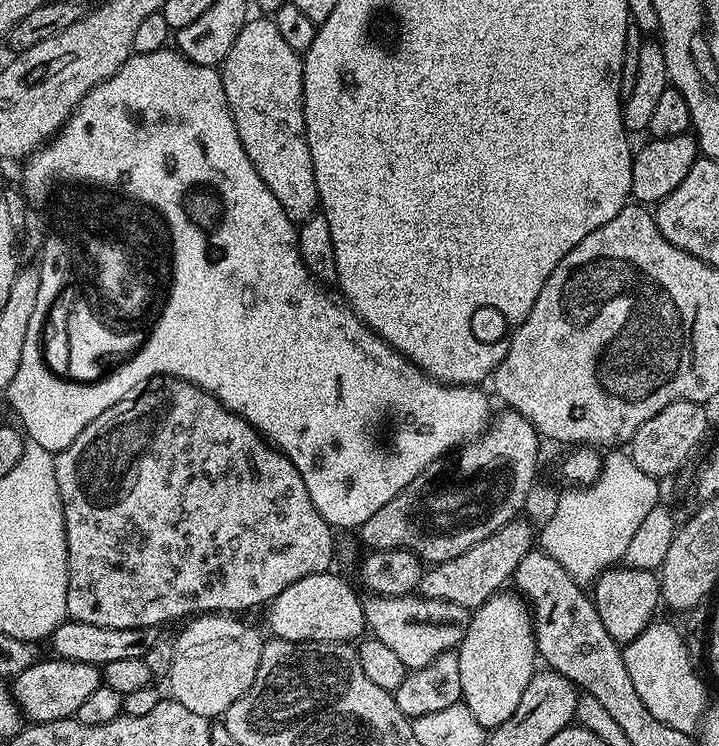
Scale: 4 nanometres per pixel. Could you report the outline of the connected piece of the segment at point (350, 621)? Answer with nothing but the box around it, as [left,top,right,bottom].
[267,570,365,642]

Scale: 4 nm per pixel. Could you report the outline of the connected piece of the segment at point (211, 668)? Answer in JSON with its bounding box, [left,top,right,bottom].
[166,614,264,718]

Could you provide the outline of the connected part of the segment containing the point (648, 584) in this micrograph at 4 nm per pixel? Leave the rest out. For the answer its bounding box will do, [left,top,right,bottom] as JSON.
[594,566,661,646]

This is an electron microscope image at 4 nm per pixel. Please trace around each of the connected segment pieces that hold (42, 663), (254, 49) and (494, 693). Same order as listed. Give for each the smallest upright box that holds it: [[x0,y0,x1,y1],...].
[[10,659,102,724],[219,19,320,222],[456,592,538,730]]

